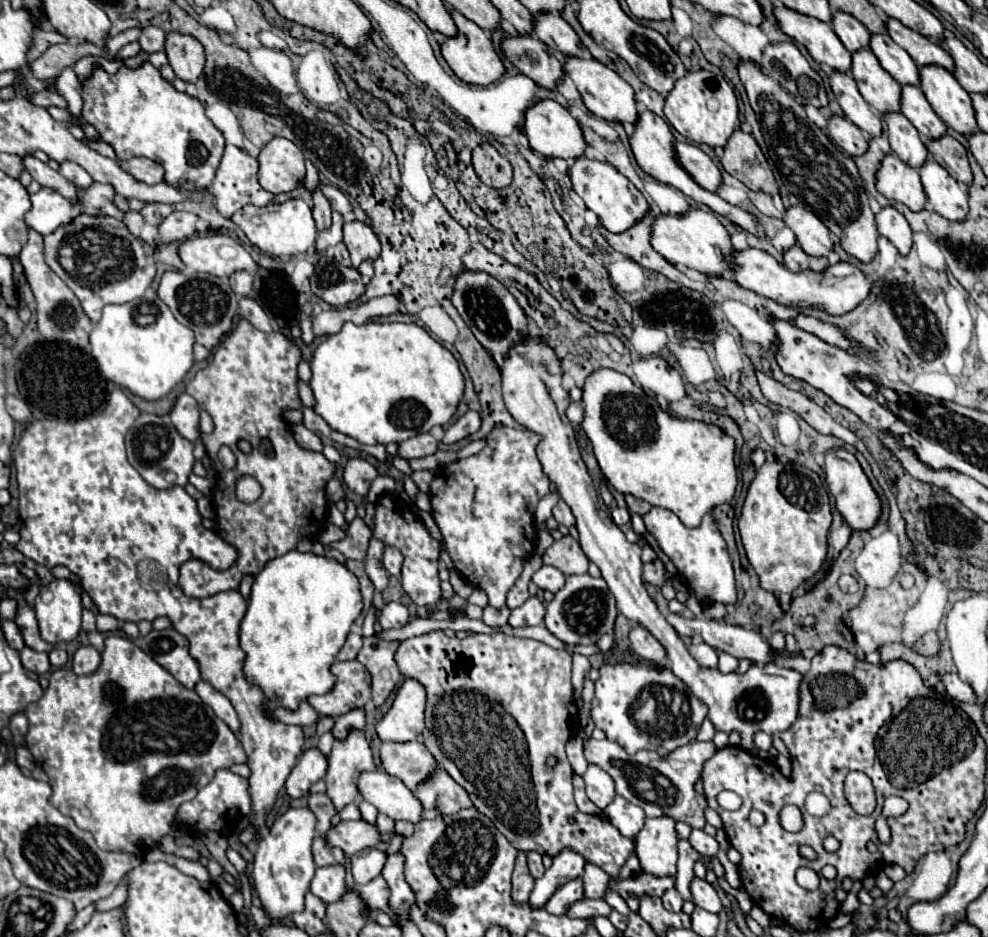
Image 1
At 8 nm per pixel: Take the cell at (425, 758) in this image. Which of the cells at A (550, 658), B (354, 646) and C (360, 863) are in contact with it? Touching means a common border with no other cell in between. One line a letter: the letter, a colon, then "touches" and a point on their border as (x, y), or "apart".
A: touches (432, 754)
B: apart
C: apart

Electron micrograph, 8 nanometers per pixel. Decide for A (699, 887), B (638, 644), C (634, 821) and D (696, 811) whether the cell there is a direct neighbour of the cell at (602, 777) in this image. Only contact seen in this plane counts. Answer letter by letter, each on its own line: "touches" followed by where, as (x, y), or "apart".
A: apart
B: apart
C: touches (610, 802)
D: touches (606, 773)

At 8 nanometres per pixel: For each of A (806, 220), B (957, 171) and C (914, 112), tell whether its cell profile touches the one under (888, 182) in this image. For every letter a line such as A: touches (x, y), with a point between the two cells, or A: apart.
A: apart
B: apart
C: apart

